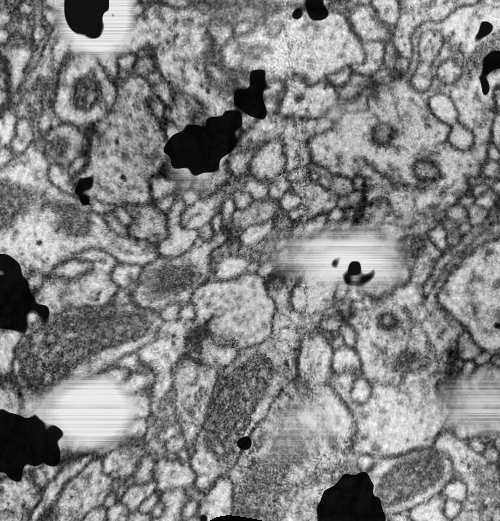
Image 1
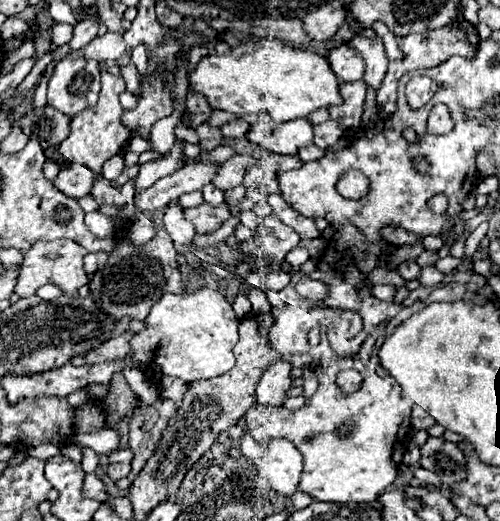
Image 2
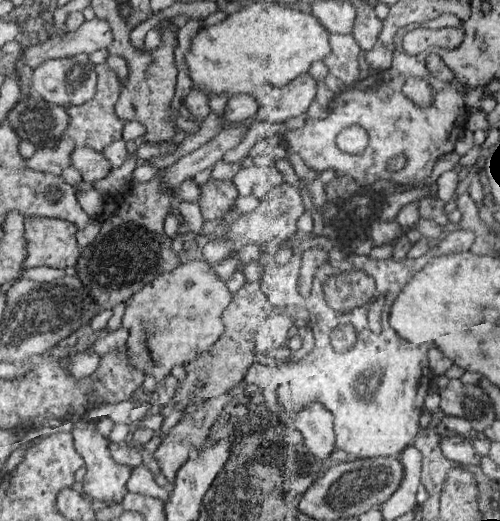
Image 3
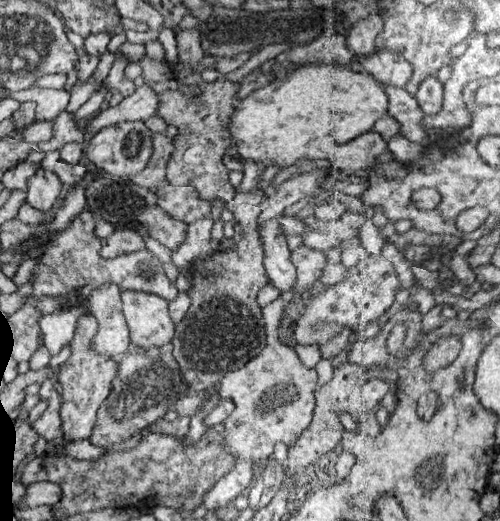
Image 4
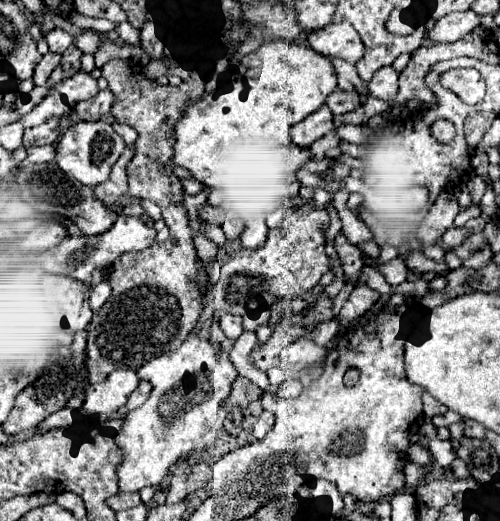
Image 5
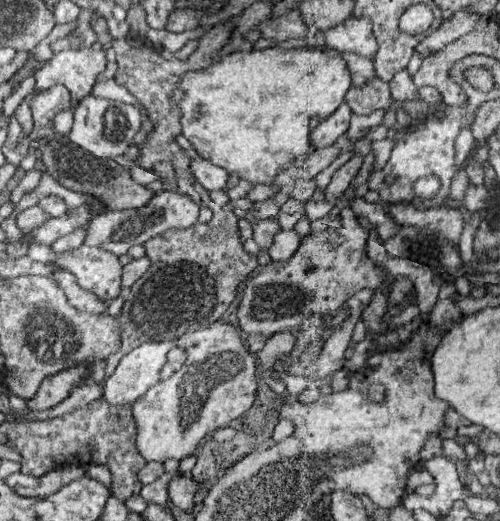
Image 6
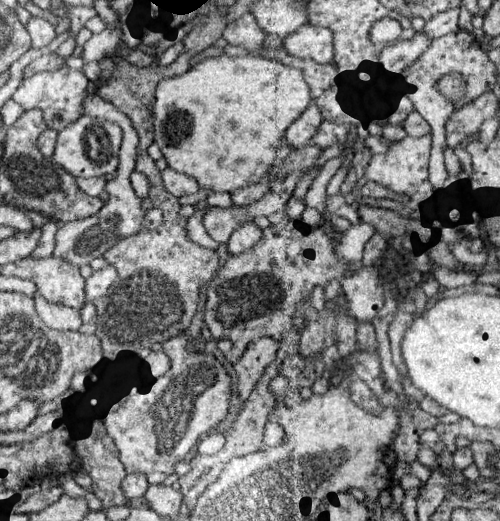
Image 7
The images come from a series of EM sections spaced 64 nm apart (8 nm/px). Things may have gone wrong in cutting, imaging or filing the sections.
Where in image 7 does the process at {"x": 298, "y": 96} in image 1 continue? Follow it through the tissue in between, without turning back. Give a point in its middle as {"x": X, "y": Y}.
{"x": 305, "y": 127}

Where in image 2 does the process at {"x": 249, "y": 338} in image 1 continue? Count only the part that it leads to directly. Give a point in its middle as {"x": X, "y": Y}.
{"x": 193, "y": 338}

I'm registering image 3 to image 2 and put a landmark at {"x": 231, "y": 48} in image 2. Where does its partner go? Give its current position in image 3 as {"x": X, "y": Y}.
{"x": 236, "y": 16}

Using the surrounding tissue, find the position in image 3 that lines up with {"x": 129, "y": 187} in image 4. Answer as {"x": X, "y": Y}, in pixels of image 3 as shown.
{"x": 48, "y": 109}

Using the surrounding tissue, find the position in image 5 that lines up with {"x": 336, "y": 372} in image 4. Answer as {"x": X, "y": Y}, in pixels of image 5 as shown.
{"x": 260, "y": 335}

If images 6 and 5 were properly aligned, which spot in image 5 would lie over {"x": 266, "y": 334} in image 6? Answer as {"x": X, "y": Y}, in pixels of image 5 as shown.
{"x": 239, "y": 322}

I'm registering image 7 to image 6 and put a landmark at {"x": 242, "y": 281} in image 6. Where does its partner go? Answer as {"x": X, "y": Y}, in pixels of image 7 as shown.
{"x": 207, "y": 283}

